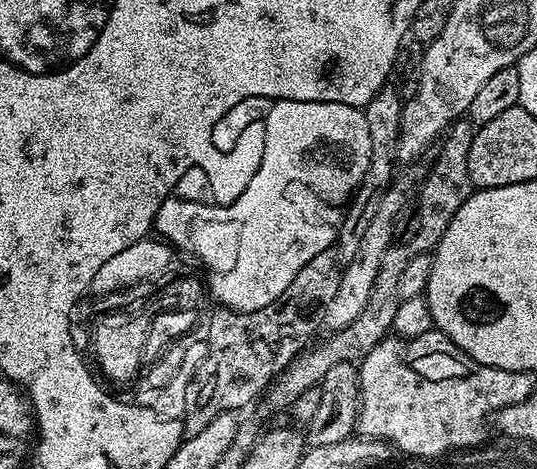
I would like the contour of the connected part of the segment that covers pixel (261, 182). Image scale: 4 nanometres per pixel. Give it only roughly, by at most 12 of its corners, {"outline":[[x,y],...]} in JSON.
{"outline":[[280,99],[179,239],[221,308],[278,301],[370,169],[363,110]]}

